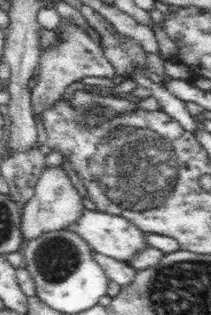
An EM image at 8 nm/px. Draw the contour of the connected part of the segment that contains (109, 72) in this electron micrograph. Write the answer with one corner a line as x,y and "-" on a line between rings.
65,18
56,31
63,34
61,42
67,43
57,43
57,47
53,47
52,50
45,51
44,54
40,55
38,67
41,71
41,77
31,91
33,111
41,119
42,113
51,108
53,103
61,97
61,93
65,92
72,83
79,82
88,76
117,79
115,68
104,58
105,54
100,49
100,45
87,35
86,31
75,25
69,25

